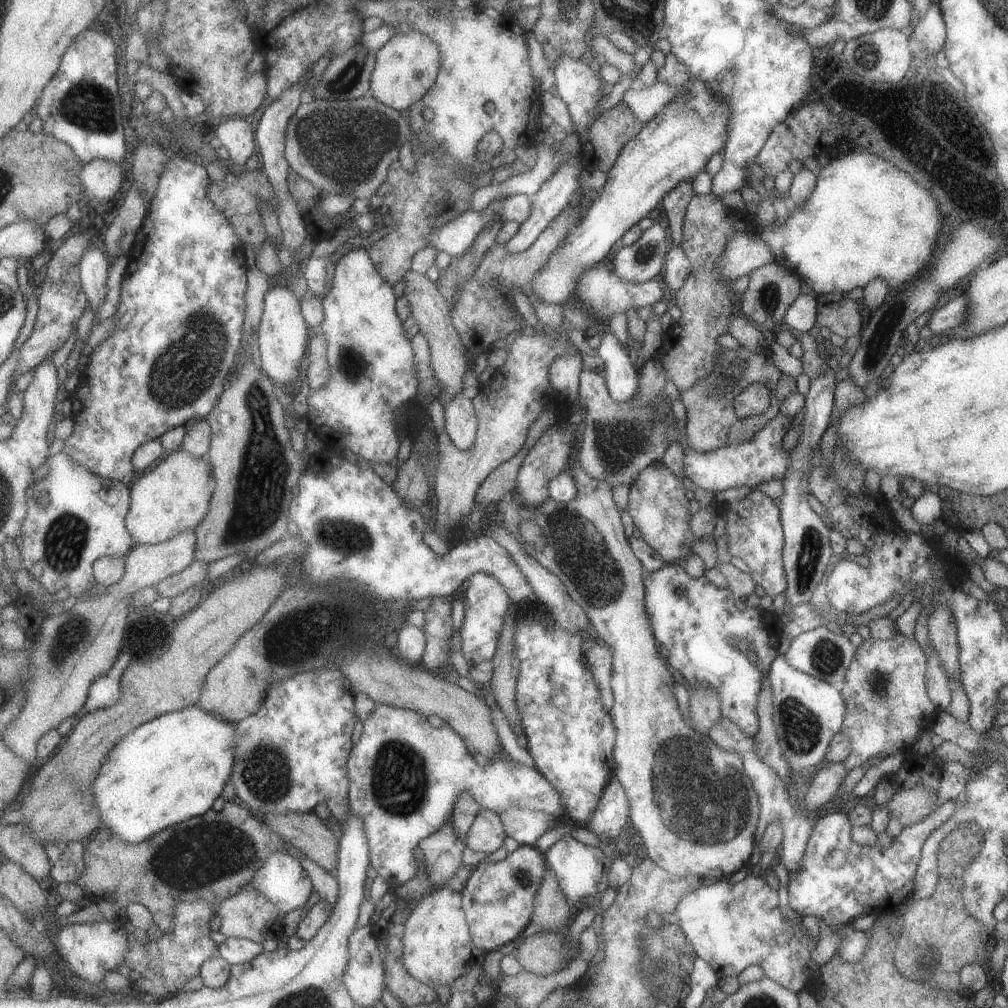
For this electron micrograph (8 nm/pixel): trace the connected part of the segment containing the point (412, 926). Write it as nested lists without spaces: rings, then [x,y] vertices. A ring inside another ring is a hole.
[[[449,888],[431,890],[424,895],[406,922],[404,936],[406,969],[416,978],[430,987],[440,984],[450,985],[454,980],[469,974],[477,966],[476,957],[480,953],[474,945],[463,907],[462,891]]]

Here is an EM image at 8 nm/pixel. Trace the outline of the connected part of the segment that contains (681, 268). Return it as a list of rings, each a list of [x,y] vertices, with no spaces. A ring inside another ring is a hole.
[[[671,244],[665,254],[662,273],[659,276],[663,287],[670,289],[671,295],[679,290],[689,276],[690,262],[680,246]]]

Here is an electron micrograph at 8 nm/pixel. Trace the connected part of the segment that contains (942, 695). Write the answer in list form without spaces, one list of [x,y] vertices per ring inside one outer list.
[[[934,655],[926,660],[925,688],[929,700],[936,706],[937,711],[945,711],[951,702],[951,682],[945,676],[939,661]]]

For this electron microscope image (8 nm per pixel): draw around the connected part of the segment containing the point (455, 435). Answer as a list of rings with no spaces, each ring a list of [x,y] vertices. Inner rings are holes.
[[[463,392],[444,406],[445,430],[456,451],[469,452],[478,439],[479,422],[476,408]]]

